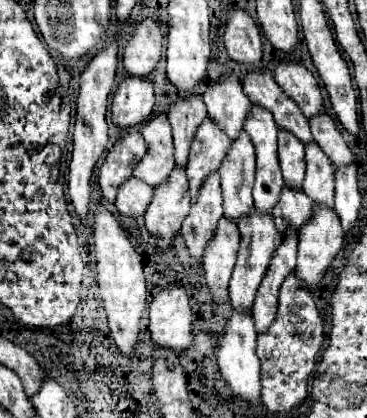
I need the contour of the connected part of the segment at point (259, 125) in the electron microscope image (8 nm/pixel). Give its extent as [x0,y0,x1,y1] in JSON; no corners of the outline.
[244,104,284,212]

